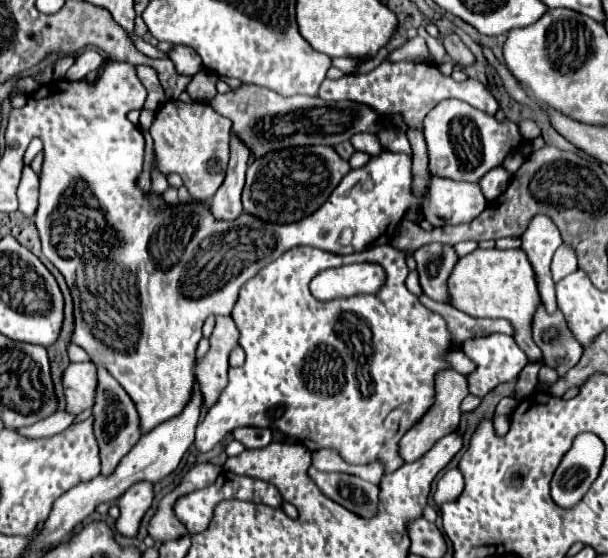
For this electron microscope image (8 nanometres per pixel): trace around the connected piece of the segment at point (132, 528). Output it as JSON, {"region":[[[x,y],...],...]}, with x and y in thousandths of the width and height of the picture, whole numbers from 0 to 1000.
{"region":[[[224,867],[204,889],[197,889],[197,925],[191,932],[191,950],[207,961],[220,964],[230,946],[230,932],[250,903],[250,867]]]}

